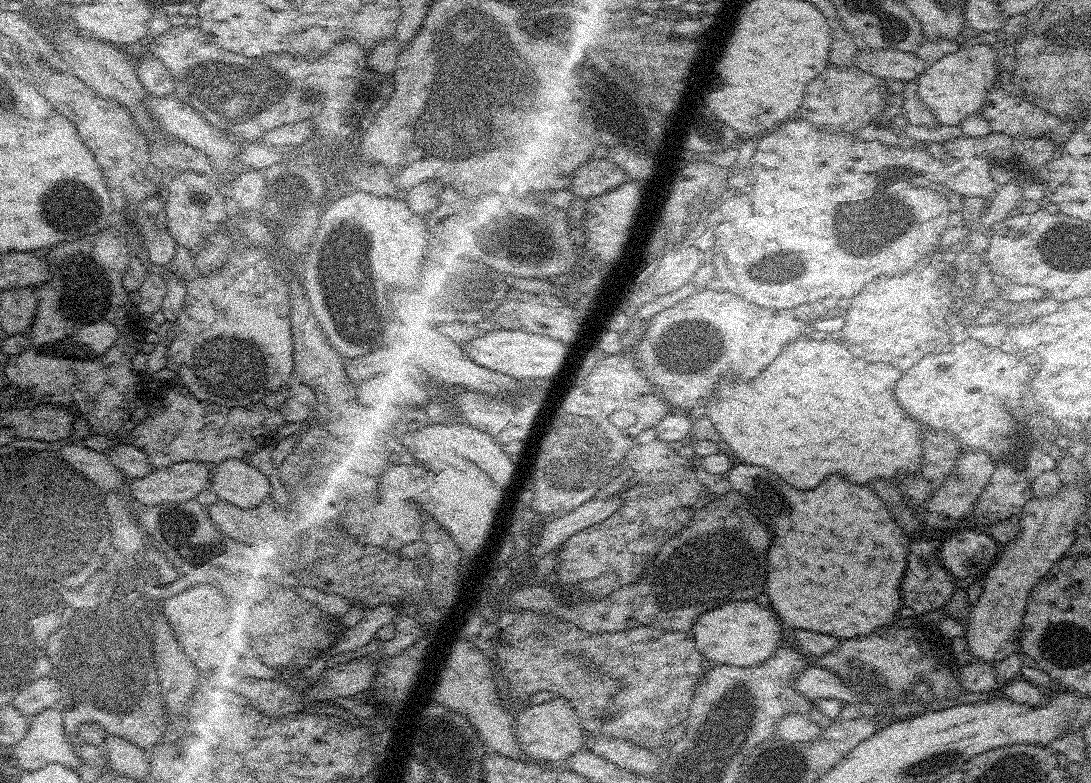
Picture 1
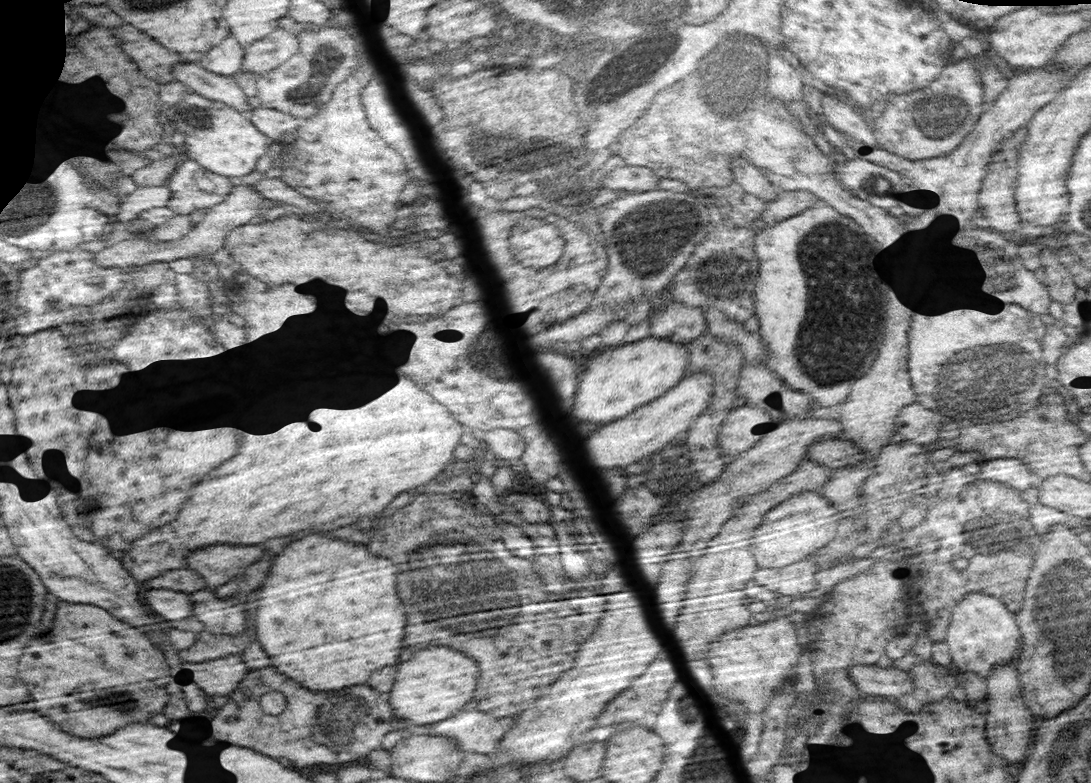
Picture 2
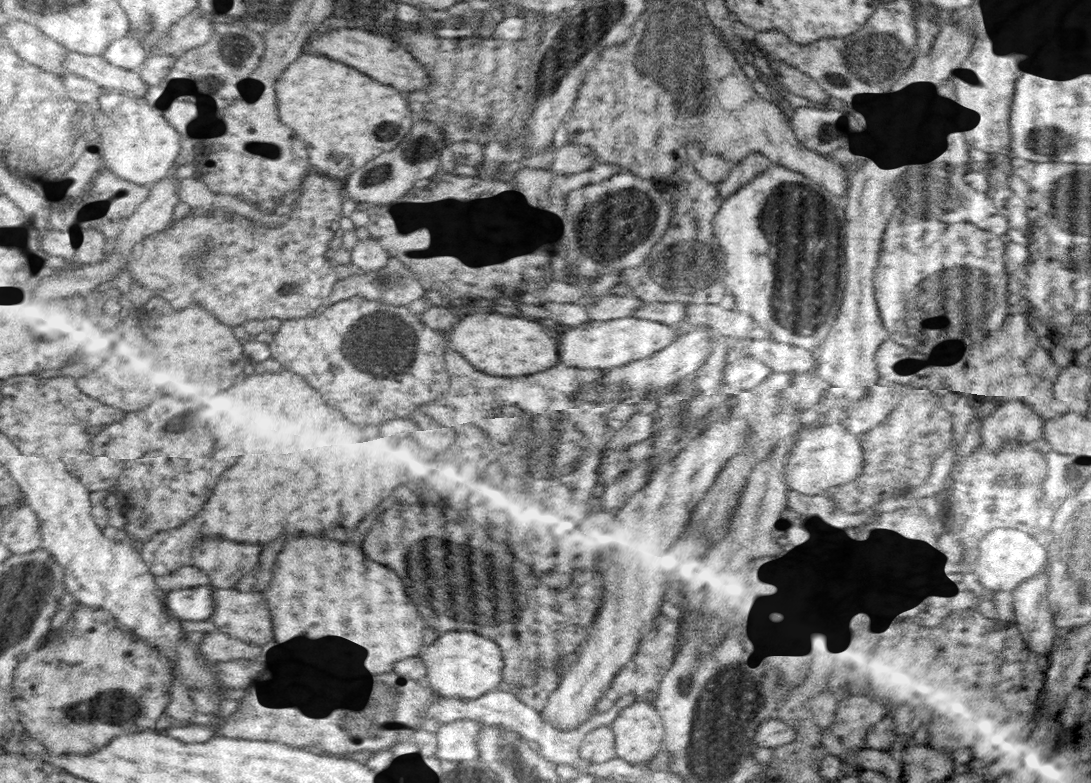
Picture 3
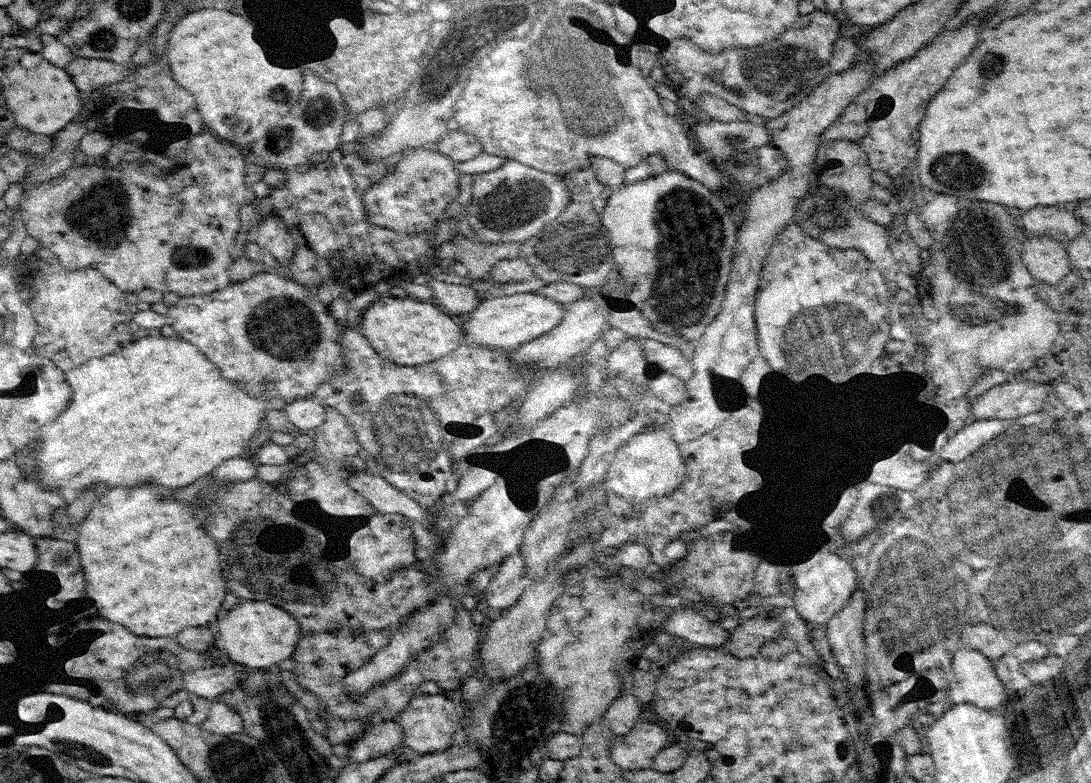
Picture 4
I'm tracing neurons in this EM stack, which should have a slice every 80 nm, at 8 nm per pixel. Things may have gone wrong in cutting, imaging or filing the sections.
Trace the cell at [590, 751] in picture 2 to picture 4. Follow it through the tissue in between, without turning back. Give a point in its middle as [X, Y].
[387, 736]

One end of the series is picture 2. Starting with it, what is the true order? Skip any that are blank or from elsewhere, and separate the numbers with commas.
2, 3, 4, 1

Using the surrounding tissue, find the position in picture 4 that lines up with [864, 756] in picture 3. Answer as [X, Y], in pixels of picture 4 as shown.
[656, 781]

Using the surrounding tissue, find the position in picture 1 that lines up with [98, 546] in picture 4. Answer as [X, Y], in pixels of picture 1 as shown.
[889, 548]

